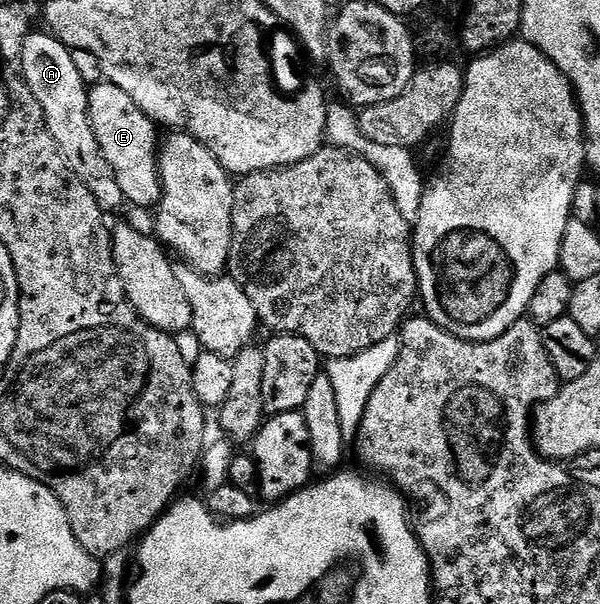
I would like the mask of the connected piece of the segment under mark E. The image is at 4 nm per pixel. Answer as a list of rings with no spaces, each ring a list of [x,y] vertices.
[[[100,82],[89,88],[88,117],[92,125],[92,133],[96,133],[96,141],[100,141],[100,153],[108,165],[112,165],[112,173],[116,173],[116,181],[122,190],[122,198],[134,207],[157,208],[161,201],[161,173],[158,171],[158,155],[160,148],[159,128],[149,117],[114,83]]]

